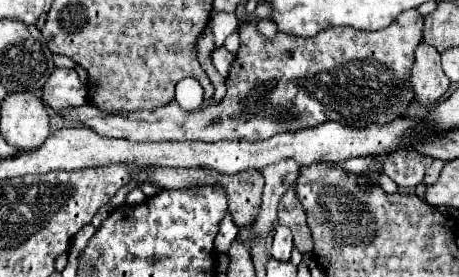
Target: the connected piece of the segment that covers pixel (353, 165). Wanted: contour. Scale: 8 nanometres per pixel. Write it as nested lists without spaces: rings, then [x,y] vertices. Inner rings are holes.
[[[359,157],[359,159],[343,161],[343,163],[341,163],[341,167],[343,167],[343,169],[347,169],[347,171],[353,171],[353,173],[363,175],[363,173],[367,173],[373,165],[377,165],[375,161],[377,161],[377,157]]]

